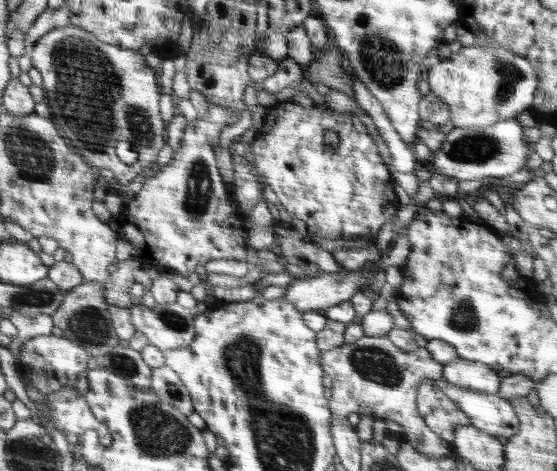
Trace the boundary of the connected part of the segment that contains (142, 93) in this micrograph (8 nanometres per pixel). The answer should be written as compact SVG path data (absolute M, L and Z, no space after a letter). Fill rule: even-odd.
M72 26L58 27L35 42L28 54L31 64L41 72L45 101L50 108L49 119L61 130L61 136L70 140L74 148L86 157L90 164L114 173L114 180L122 185L128 184L140 174L140 170L149 168L157 160L160 150L166 143L163 138L166 126L160 114L160 96L157 80L158 72L146 63L145 55L134 49L106 44L98 40L93 33L84 28ZM125 140L136 147L138 161L124 164L116 155L116 142Z

